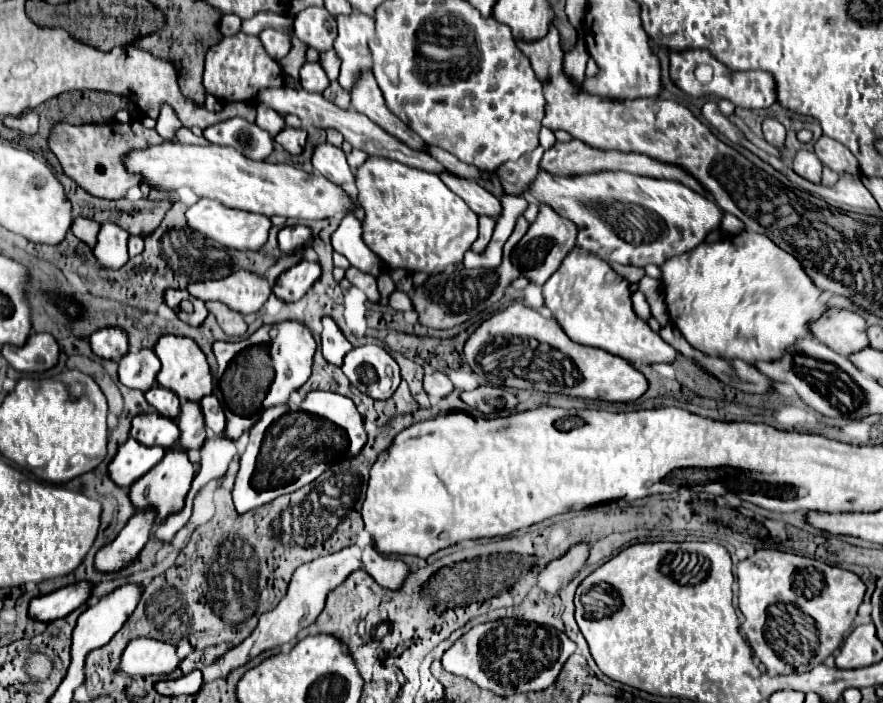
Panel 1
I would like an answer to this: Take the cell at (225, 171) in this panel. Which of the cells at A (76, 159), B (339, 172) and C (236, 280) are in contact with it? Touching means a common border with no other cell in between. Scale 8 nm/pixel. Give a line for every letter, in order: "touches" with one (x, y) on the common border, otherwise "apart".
A: touches (136, 149)
B: touches (326, 178)
C: apart

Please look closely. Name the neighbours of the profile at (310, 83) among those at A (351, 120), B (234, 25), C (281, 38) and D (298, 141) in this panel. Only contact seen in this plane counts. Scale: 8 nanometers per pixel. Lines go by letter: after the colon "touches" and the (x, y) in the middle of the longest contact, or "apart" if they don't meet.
A: touches (310, 91)
B: apart
C: apart
D: apart

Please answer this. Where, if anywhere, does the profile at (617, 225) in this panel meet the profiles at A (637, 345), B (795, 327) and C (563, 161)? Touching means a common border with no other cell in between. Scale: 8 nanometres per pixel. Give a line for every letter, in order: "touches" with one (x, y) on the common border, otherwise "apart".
A: touches (593, 253)
B: touches (681, 253)
C: touches (626, 172)

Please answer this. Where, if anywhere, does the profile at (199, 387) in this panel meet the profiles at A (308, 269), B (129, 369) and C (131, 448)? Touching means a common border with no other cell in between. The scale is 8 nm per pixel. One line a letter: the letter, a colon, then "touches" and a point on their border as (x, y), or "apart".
A: apart
B: touches (160, 365)
C: apart

